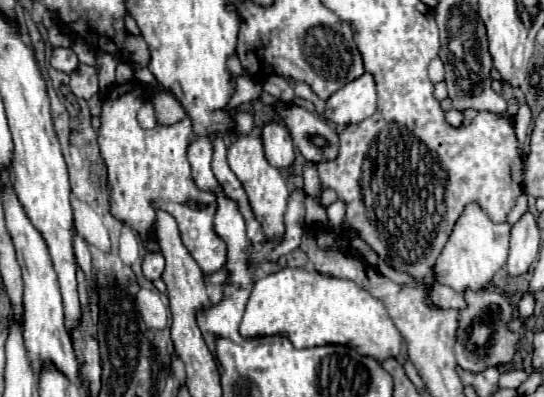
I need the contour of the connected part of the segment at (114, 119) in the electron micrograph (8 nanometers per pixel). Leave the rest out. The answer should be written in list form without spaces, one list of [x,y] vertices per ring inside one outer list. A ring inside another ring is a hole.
[[[127,82],[123,86],[119,86],[117,92],[109,100],[105,100],[103,110],[101,110],[101,126],[99,126],[97,142],[99,142],[99,148],[101,148],[101,158],[107,166],[107,176],[109,176],[109,186],[111,186],[111,194],[109,194],[111,214],[137,232],[145,250],[157,252],[159,242],[157,242],[157,238],[153,238],[155,220],[157,220],[155,212],[157,210],[169,212],[179,224],[179,234],[181,234],[181,240],[183,240],[185,248],[195,258],[195,262],[201,266],[203,274],[209,276],[209,274],[213,274],[213,272],[217,272],[225,266],[227,246],[221,240],[221,236],[213,230],[213,216],[217,212],[217,196],[213,192],[197,190],[197,184],[193,180],[191,166],[189,166],[189,160],[187,160],[187,148],[189,148],[189,144],[195,136],[193,134],[193,124],[191,124],[189,118],[183,118],[181,122],[175,122],[175,124],[169,124],[169,126],[157,124],[154,130],[143,130],[137,122],[137,112],[139,112],[141,106],[143,106],[141,86],[137,82]]]

